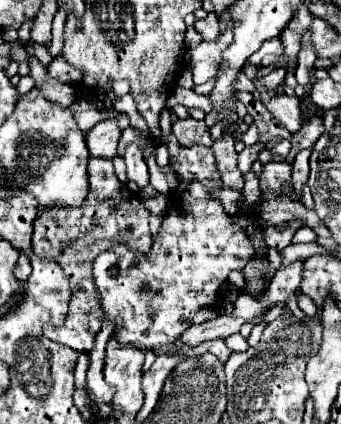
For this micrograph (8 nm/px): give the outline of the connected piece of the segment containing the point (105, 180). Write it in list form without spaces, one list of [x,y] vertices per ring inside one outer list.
[[[94,158],[94,182],[90,182],[88,196],[80,208],[60,208],[44,210],[40,218],[34,220],[32,252],[38,258],[52,258],[68,274],[72,298],[70,310],[64,320],[64,326],[46,326],[44,336],[58,344],[70,346],[78,352],[90,352],[94,338],[100,328],[100,306],[96,302],[96,286],[92,282],[92,264],[94,260],[114,246],[116,238],[122,238],[132,250],[148,254],[152,248],[150,236],[150,212],[142,206],[140,198],[130,194],[130,190],[118,182],[114,174],[112,160]]]

